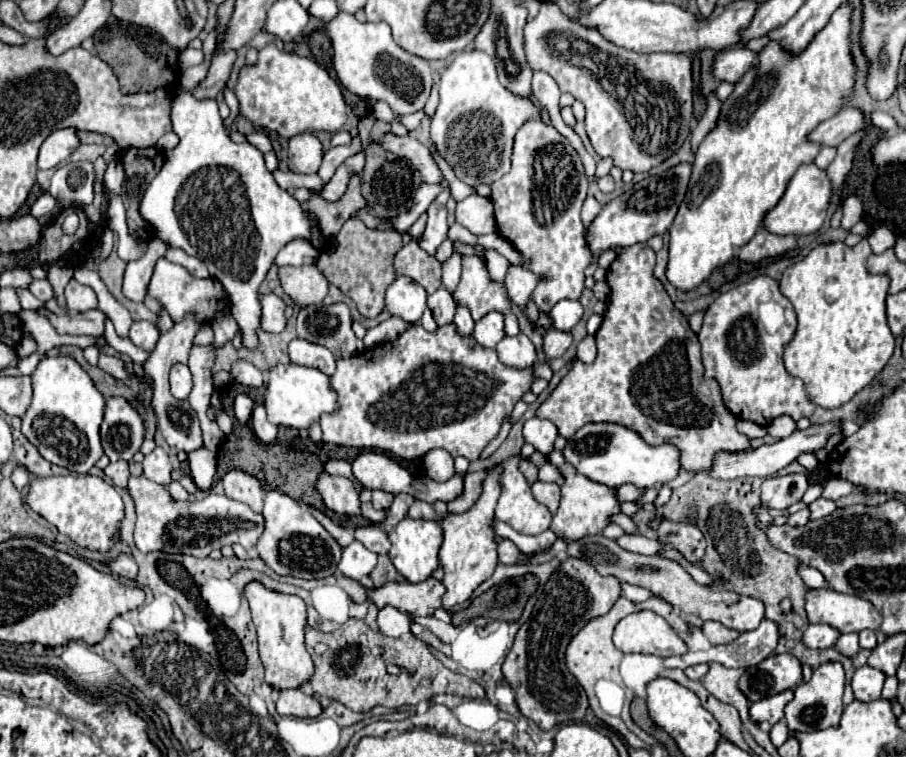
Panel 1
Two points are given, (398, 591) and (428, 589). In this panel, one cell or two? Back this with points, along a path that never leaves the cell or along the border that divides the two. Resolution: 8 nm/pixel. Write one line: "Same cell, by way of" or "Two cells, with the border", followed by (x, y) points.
Same cell, by way of (413, 592)

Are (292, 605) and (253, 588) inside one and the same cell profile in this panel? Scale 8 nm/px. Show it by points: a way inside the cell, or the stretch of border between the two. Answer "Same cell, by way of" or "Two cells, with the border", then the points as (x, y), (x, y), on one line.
Same cell, by way of (273, 600)

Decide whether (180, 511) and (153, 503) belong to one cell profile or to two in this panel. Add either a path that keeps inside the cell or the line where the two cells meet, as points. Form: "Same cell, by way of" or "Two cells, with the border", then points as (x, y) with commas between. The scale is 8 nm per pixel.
Same cell, by way of (167, 511)

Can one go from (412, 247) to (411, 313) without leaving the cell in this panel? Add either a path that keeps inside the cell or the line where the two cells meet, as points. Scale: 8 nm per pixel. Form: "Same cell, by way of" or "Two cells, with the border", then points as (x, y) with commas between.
Two cells, with the border (398, 275), (408, 276), (411, 280), (415, 280), (417, 284), (420, 284), (427, 291), (428, 295)

